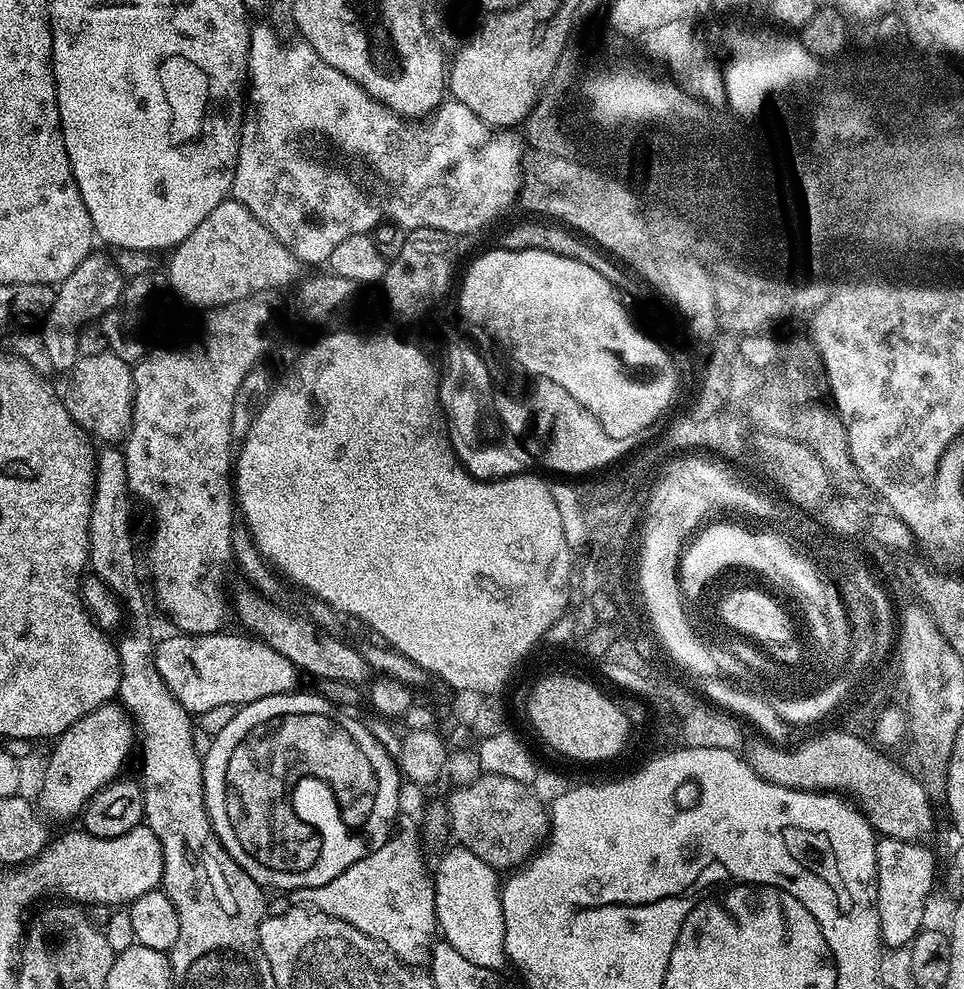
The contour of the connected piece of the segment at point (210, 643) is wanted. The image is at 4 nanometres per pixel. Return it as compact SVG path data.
M221 630L211 632L205 636L190 636L187 634L171 634L165 640L157 639L154 644L156 654L156 669L162 676L162 682L182 702L182 706L190 714L201 714L214 710L218 706L243 706L250 702L258 702L258 698L266 698L274 694L286 694L297 691L297 668L292 665L290 658L278 654L278 650L271 648L265 640L251 634L239 636L236 632Z

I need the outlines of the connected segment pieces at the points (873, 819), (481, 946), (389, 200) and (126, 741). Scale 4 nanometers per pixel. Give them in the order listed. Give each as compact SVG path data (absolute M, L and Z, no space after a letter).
M824 732L797 748L775 748L772 744L760 742L752 744L746 751L749 766L766 782L774 782L778 786L786 786L803 792L830 792L843 794L855 804L870 826L881 837L889 840L902 840L906 844L920 844L928 835L935 833L938 828L934 801L923 788L923 782L915 775L912 776L900 764L894 764L880 753L876 752L860 736L852 732Z
M452 846L452 849L434 864L434 883L436 886L436 923L439 935L466 962L474 962L474 966L500 970L505 967L508 955L504 949L504 923L502 922L502 904L500 902L500 887L498 885L497 869L490 867L478 854L468 848Z
M260 24L257 28L255 25L248 34L247 79L250 83L246 88L246 111L240 126L240 145L230 196L242 206L246 206L251 214L256 215L258 221L270 230L274 238L293 252L305 265L323 265L330 258L330 254L334 254L334 246L339 246L342 242L346 242L346 238L359 232L371 233L373 229L385 222L405 230L413 228L443 230L453 237L460 238L463 232L476 232L479 228L487 229L489 227L488 212L496 212L496 208L503 208L505 212L508 212L513 207L521 190L522 165L526 153L525 145L519 135L515 136L517 134L515 131L497 130L485 124L470 109L451 98L445 99L440 107L423 122L400 116L386 105L377 102L370 94L366 94L366 90L362 90L362 86L358 86L358 82L354 82L346 74L342 74L342 70L334 70L330 62L322 62L322 58L318 58L318 54L309 44L303 42L283 44L276 37L277 29L265 24Z
M106 703L74 722L74 726L67 728L61 736L55 737L55 744L56 749L44 768L39 807L45 817L68 820L71 816L79 817L93 794L123 773L120 771L128 755L134 752L132 718L119 703Z

